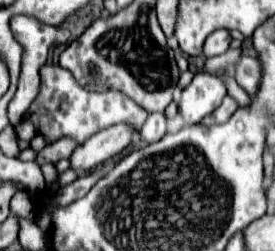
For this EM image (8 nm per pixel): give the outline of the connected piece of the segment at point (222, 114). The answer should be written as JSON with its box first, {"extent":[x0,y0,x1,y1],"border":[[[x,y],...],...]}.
{"extent":[204,96,238,124],"border":[[[226,96],[226,98],[224,98],[224,104],[222,104],[218,110],[214,110],[214,112],[208,116],[208,120],[204,120],[204,124],[206,124],[206,122],[210,122],[210,124],[226,122],[226,120],[236,112],[236,108],[238,108],[238,102],[236,102],[234,98],[230,98],[230,96]]]}

